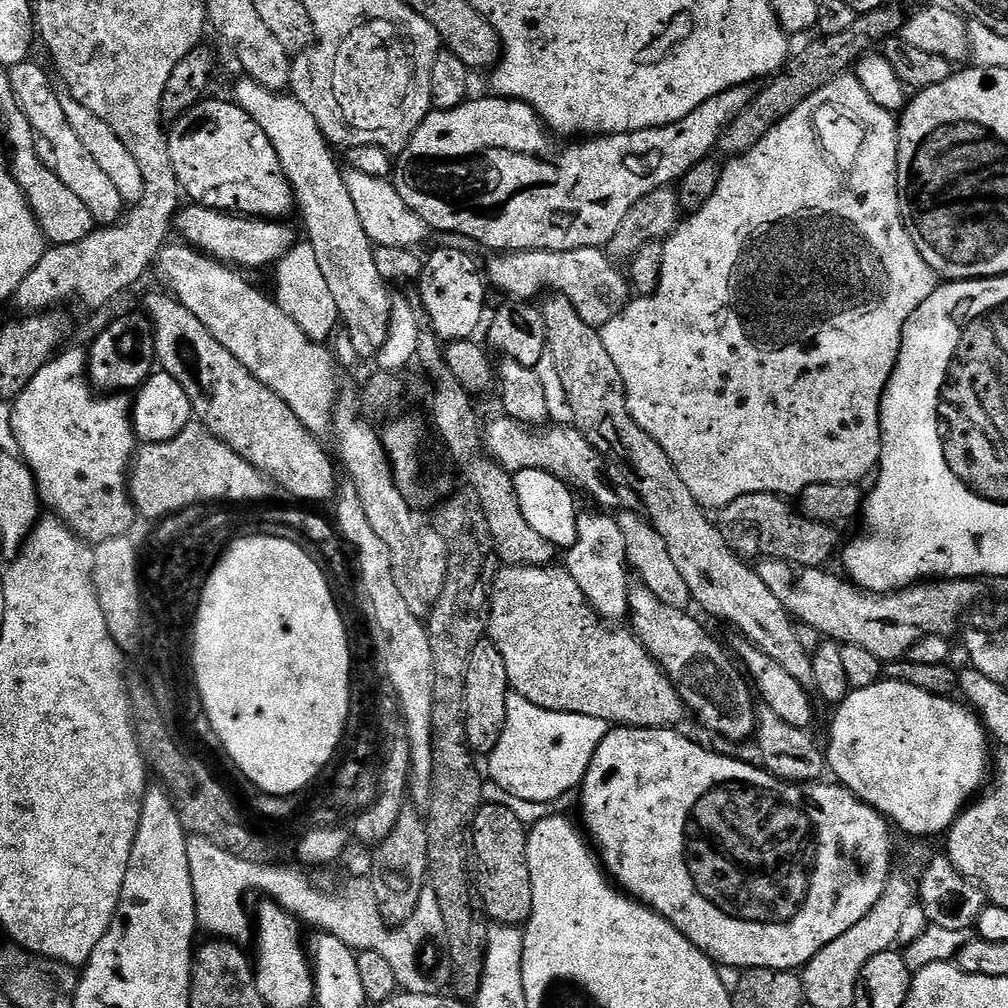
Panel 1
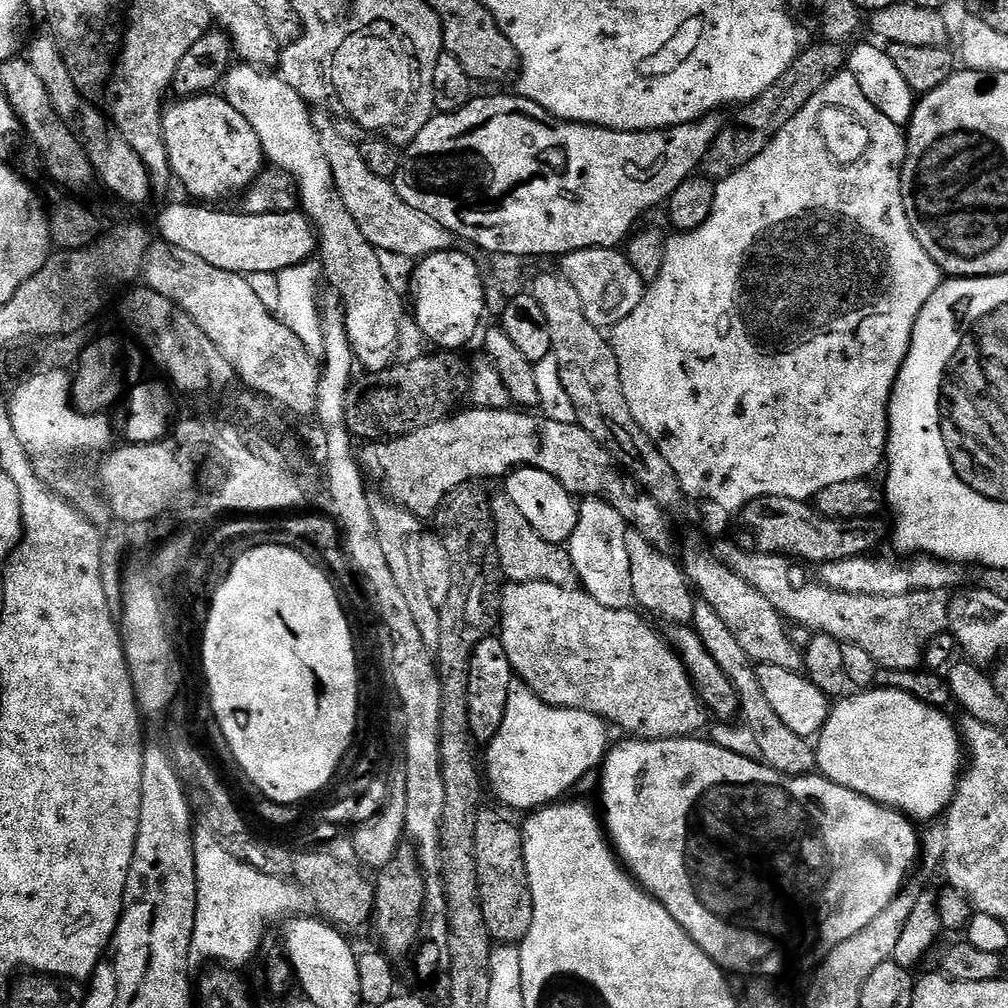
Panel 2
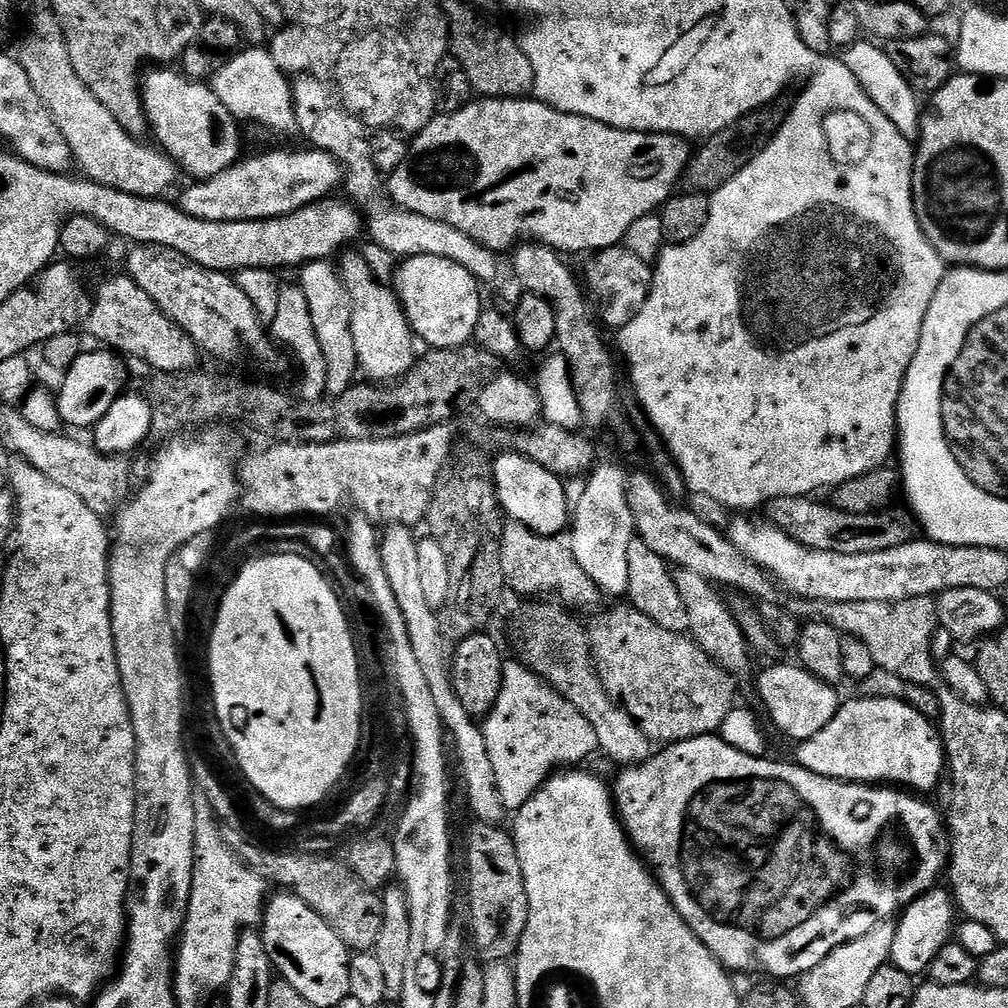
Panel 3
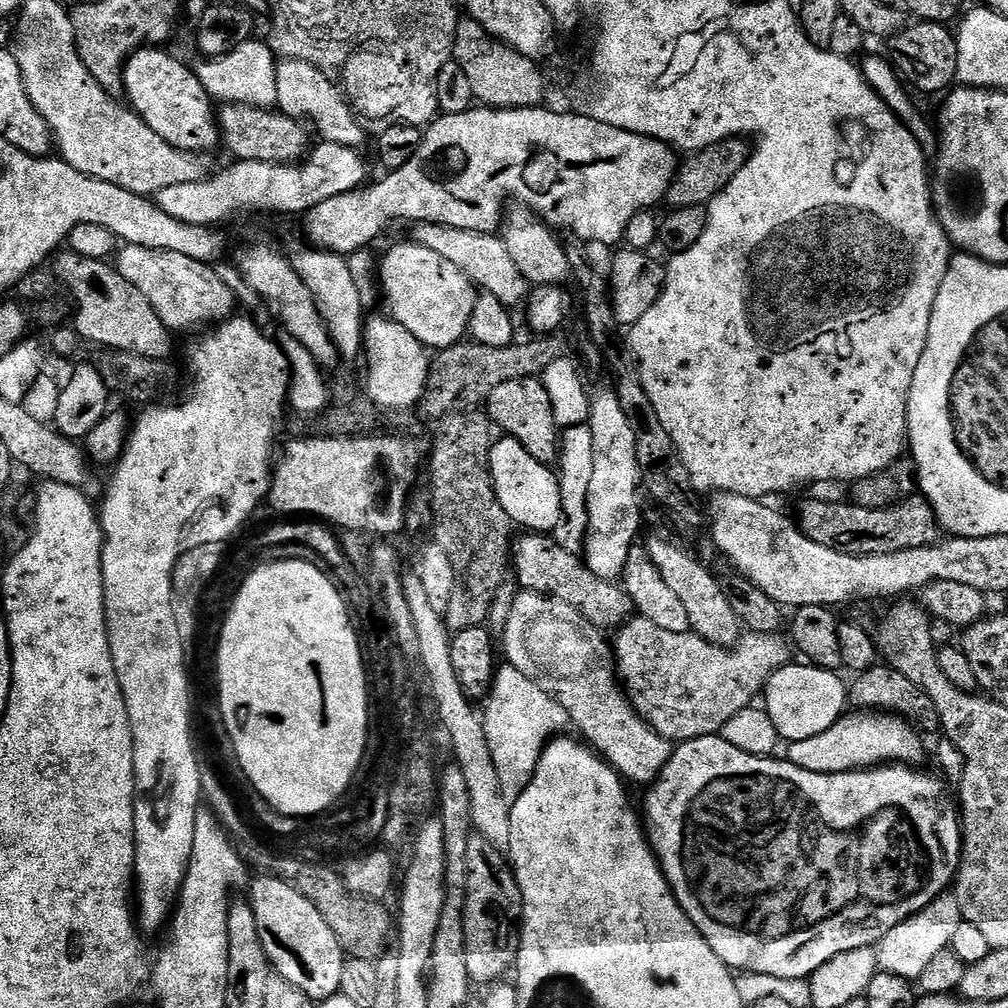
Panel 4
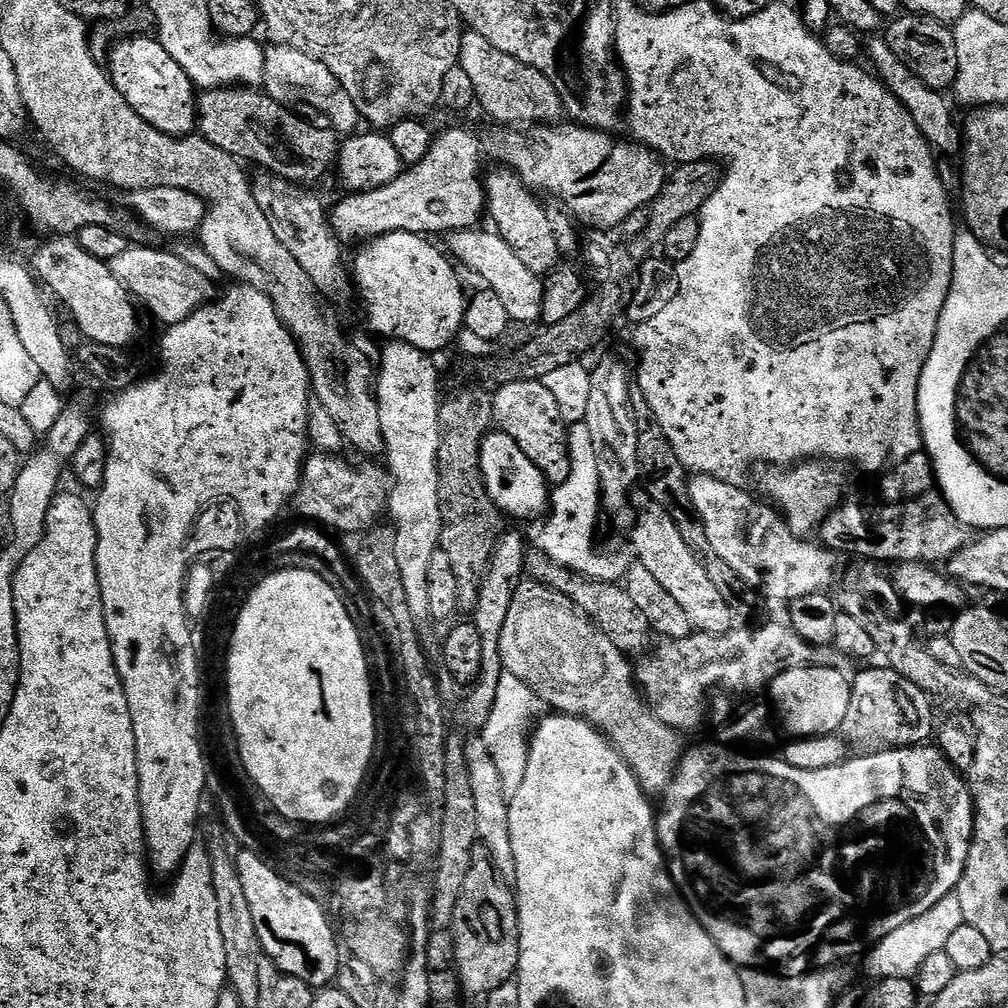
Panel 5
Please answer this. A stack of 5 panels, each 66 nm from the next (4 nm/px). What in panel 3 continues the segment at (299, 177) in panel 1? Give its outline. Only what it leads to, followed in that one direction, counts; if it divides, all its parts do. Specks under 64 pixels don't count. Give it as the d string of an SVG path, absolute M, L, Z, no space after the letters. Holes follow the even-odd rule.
M248 46L237 52L211 77L210 86L237 121L261 124L268 132L297 131L289 77L278 68L267 47ZM348 250L339 257L338 269L342 282L350 292L353 299L353 334L354 345L357 350L357 362L359 371L365 372L367 379L372 382L395 382L401 376L406 375L412 369L412 365L418 359L418 352L412 349L414 333L408 319L404 313L404 308L400 305L400 298L387 283L381 283L376 279L370 266L364 261L359 251Z

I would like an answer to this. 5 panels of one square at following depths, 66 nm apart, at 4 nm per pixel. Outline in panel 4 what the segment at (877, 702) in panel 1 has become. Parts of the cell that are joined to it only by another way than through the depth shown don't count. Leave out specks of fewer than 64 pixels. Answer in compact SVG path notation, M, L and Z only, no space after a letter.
M856 710L851 714L834 722L830 730L814 734L814 738L791 741L787 745L787 760L802 770L815 772L854 772L858 768L874 768L885 762L919 765L919 760L924 756L924 748L920 745L922 736L908 721L871 710Z

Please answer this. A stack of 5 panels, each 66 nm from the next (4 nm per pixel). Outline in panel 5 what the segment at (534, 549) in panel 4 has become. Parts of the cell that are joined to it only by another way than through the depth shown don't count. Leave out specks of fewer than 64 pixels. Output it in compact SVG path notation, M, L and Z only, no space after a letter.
M539 550L529 551L525 555L524 568L525 575L529 579L545 584L548 588L563 594L564 597L570 598L625 655L642 654L651 647L654 636L649 623L643 617L642 610L638 610L631 600L628 590L623 585L590 580L584 575L572 573L568 568L558 566Z

